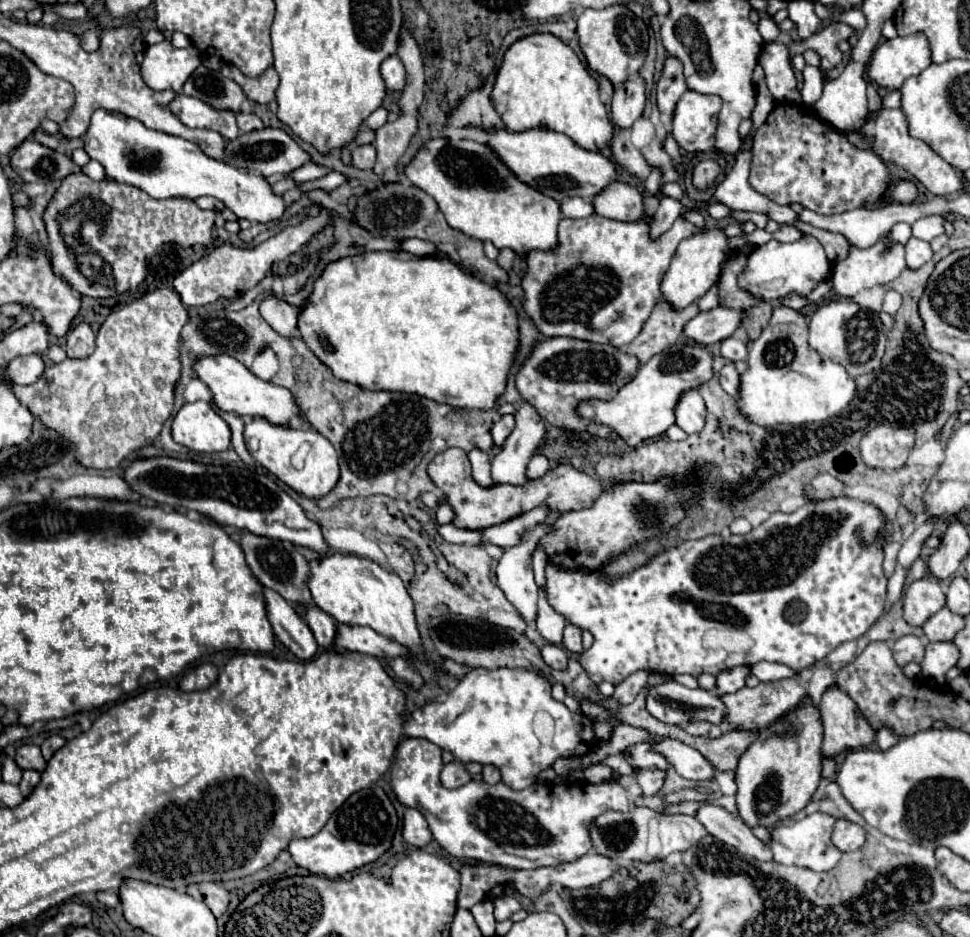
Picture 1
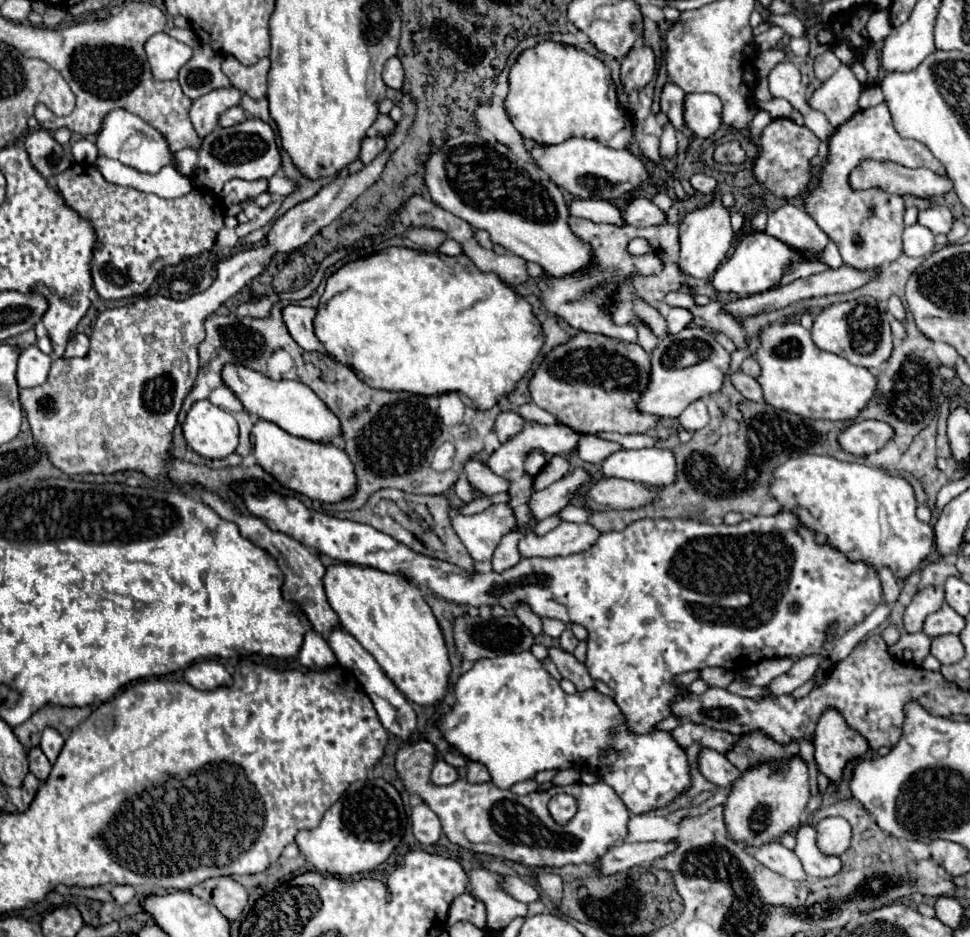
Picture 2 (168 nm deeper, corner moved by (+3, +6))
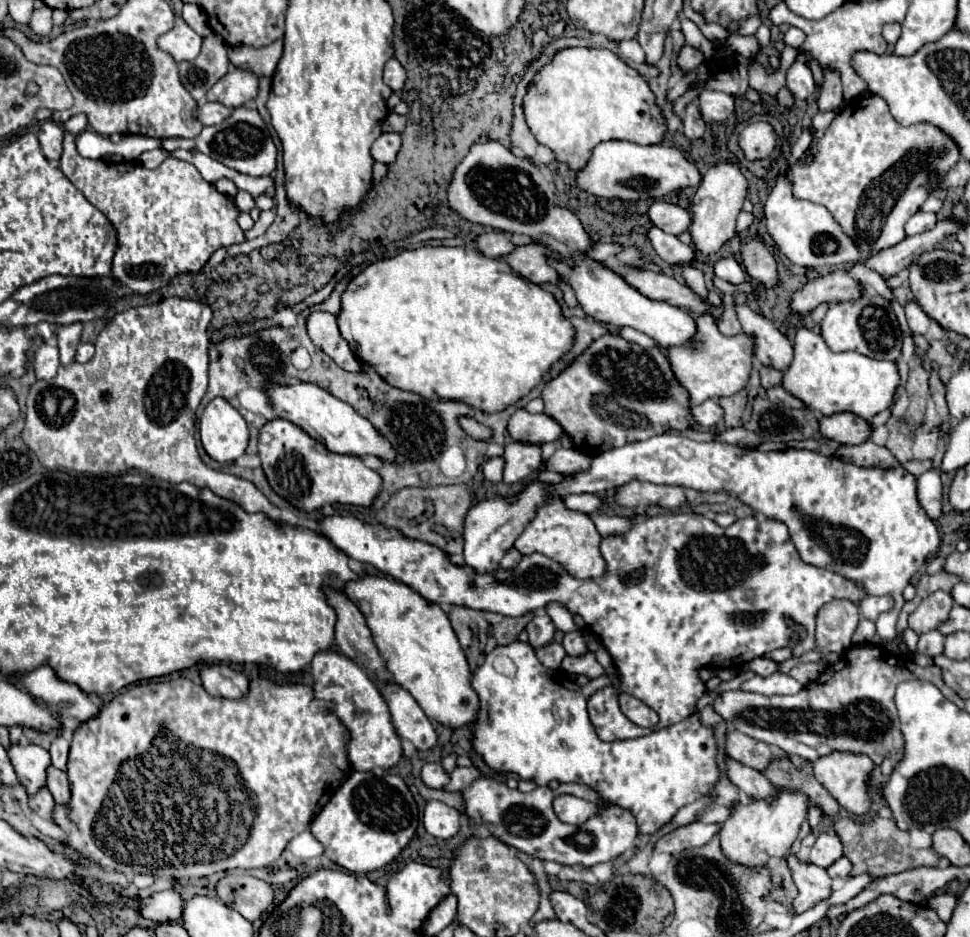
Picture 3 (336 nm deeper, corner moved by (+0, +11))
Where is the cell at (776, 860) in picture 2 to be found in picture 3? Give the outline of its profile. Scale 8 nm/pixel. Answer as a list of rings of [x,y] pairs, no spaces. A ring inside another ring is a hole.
[[[788,853],[786,863],[790,867],[792,879],[796,881],[798,887],[798,897],[794,899],[794,911],[802,913],[810,909],[814,903],[830,897],[830,877],[826,869],[816,867],[814,863],[800,861],[798,855]]]

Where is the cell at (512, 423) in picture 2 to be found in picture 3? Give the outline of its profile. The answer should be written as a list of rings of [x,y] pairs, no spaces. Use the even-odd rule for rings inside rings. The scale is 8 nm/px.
[[[518,409],[508,421],[508,433],[512,441],[522,443],[548,443],[558,441],[562,435],[562,427],[548,415],[534,415],[526,409]]]

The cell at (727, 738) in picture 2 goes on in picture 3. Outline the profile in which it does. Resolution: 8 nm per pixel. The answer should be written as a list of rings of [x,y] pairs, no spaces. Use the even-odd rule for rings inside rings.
[[[728,731],[726,733],[726,753],[728,757],[752,767],[752,769],[764,769],[772,757],[776,757],[776,751],[758,741],[752,739],[740,731]]]

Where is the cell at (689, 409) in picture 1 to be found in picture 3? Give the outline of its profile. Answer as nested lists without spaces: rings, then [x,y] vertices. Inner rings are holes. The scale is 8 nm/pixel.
[[[708,399],[708,401],[692,407],[690,413],[692,413],[692,417],[694,417],[702,427],[714,427],[714,425],[718,425],[718,423],[722,421],[722,415],[724,415],[724,413],[722,413],[722,407],[718,405],[716,399]]]

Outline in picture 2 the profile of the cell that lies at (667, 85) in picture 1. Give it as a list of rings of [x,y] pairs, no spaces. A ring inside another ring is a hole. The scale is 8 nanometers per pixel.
[[[667,82],[663,92],[661,92],[661,110],[667,112],[669,120],[673,122],[675,130],[685,132],[685,120],[683,120],[683,98],[685,92],[681,88],[677,88],[675,84]]]

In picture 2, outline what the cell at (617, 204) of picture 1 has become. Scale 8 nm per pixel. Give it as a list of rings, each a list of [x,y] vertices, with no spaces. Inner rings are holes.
[[[635,198],[629,208],[623,212],[623,218],[627,220],[627,224],[631,226],[655,226],[655,224],[663,224],[667,220],[665,212],[661,208],[657,208],[651,200],[647,198]]]

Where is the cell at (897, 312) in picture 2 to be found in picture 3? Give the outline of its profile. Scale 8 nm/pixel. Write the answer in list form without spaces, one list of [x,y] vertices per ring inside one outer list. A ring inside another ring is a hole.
[[[908,301],[908,303],[904,303],[904,313],[906,313],[906,319],[908,319],[908,325],[910,325],[912,333],[924,335],[924,331],[926,331],[928,325],[930,325],[930,319],[928,319],[928,315],[920,309],[920,305],[914,303],[914,301]]]

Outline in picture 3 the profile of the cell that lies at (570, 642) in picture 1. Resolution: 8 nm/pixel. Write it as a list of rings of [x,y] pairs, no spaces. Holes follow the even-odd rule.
[[[570,631],[570,633],[566,633],[566,635],[564,635],[562,645],[564,645],[566,653],[568,653],[568,655],[572,655],[572,657],[586,653],[586,643],[584,643],[584,639],[582,639],[582,633],[580,633],[580,631]]]

